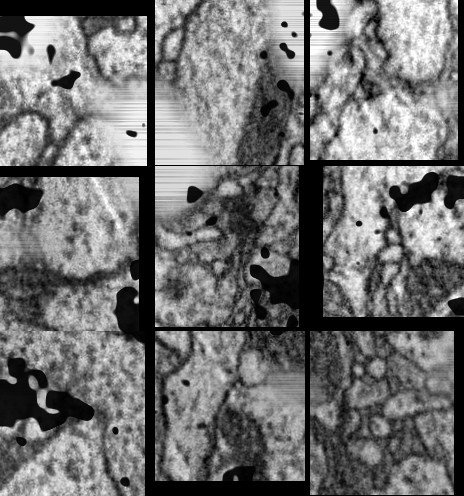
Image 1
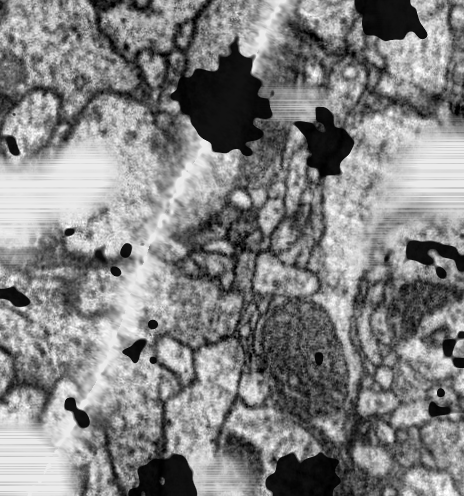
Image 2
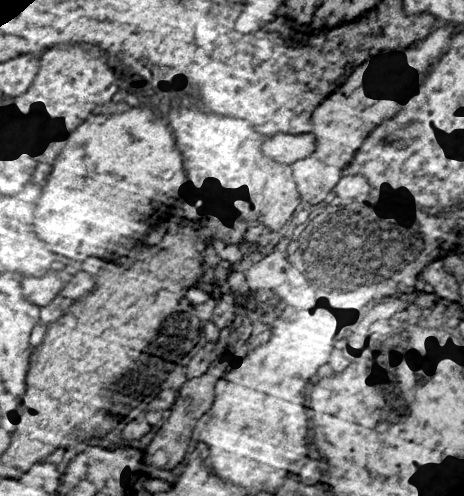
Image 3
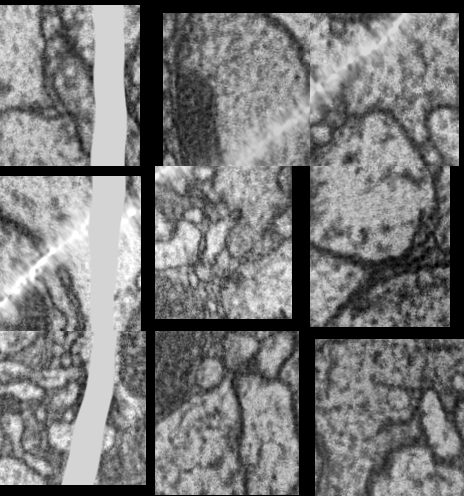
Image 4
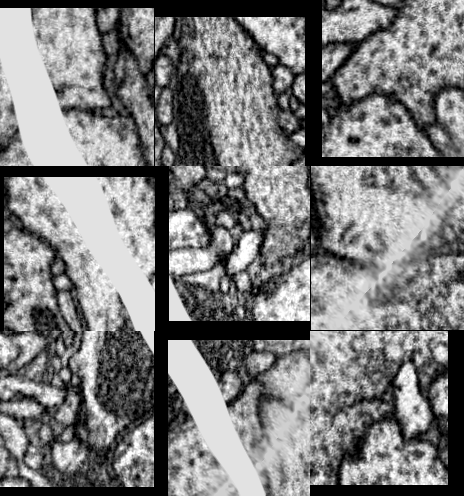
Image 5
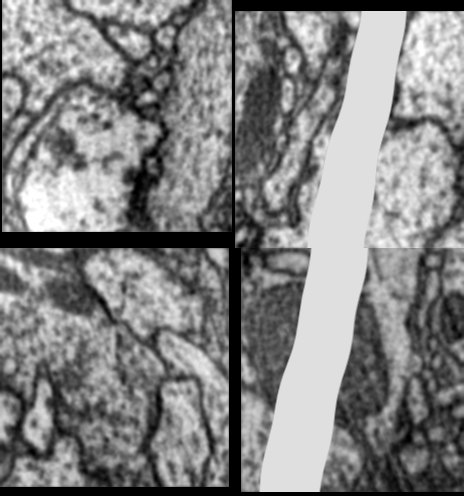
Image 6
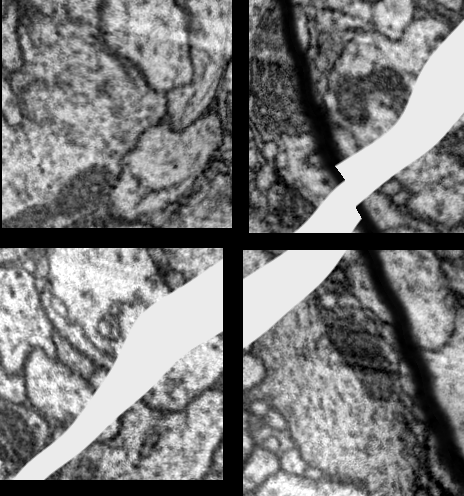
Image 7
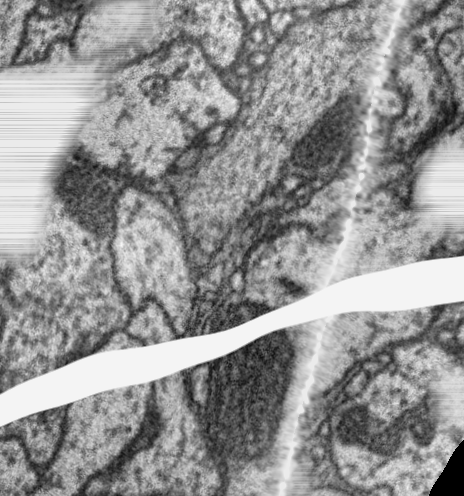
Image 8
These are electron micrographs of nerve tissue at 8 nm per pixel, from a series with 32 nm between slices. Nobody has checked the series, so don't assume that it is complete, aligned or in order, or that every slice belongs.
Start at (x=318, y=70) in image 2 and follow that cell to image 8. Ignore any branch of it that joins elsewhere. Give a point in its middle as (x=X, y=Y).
(x=388, y=103)

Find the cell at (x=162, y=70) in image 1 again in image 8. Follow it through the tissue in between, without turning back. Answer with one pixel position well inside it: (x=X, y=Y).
(x=278, y=21)

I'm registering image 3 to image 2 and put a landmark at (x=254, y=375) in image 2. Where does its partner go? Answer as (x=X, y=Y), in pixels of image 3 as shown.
(x=343, y=197)

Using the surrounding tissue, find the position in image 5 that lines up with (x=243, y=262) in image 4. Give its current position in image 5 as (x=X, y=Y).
(x=275, y=269)

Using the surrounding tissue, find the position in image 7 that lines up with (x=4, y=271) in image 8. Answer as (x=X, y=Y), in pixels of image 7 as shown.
(x=16, y=104)

